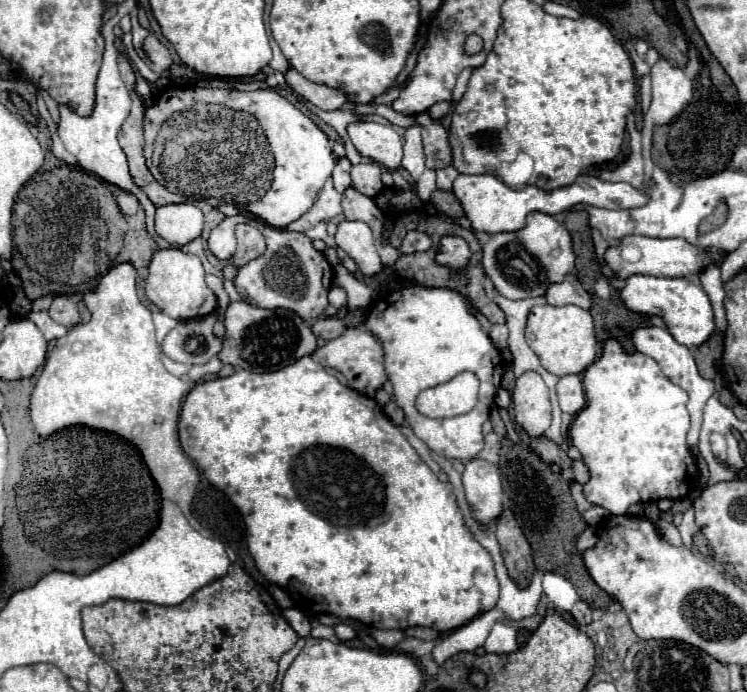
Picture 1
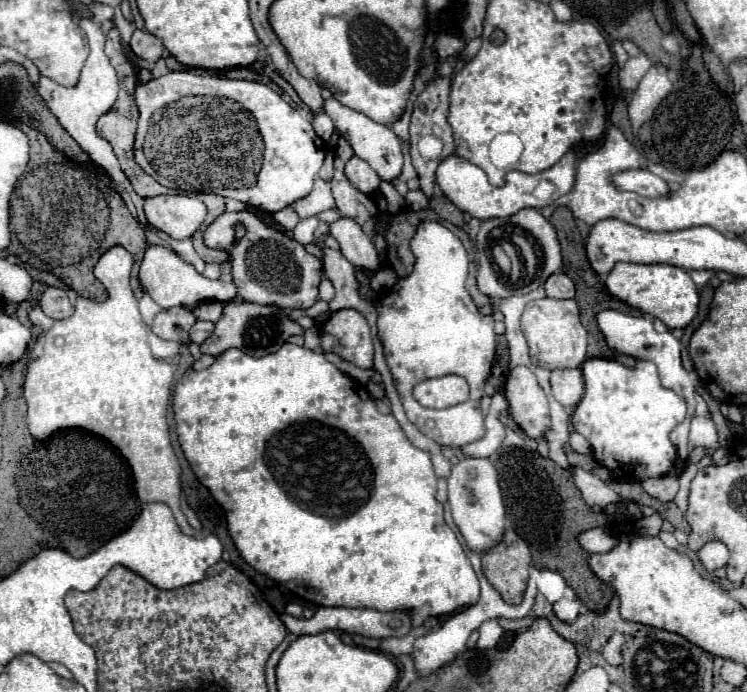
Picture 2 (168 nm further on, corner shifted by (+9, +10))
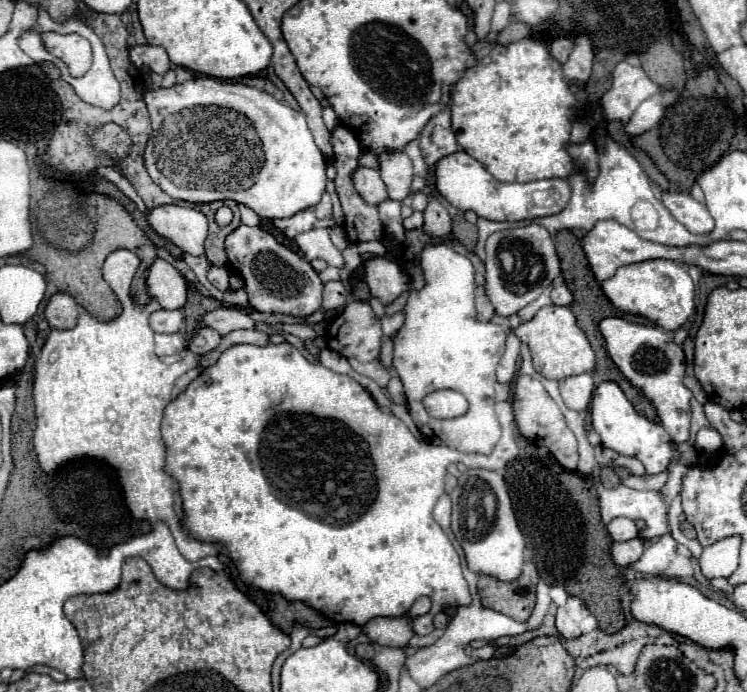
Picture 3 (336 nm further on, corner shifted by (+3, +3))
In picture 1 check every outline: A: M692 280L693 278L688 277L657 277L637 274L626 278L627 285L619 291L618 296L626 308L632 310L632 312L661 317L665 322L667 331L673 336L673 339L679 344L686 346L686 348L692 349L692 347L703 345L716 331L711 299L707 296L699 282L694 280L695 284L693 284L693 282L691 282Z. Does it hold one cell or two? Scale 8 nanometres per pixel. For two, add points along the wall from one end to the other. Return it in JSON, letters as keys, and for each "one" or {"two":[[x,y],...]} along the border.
{"A":"one"}

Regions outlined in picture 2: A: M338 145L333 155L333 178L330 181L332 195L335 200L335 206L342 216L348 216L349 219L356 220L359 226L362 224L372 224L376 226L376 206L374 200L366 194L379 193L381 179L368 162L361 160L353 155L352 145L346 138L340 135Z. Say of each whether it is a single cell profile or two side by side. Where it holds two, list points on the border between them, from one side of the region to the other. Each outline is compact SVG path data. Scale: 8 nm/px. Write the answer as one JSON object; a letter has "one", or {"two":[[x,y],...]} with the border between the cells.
{"A":{"two":[[353,155],[344,165],[344,174],[355,187],[365,194]]}}

